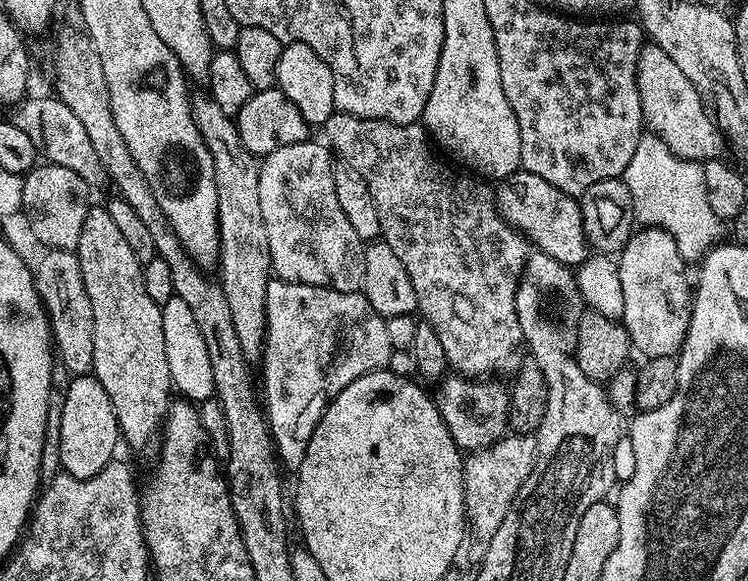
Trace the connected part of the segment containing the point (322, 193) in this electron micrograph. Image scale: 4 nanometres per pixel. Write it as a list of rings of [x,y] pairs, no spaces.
[[[307,140],[293,146],[280,147],[263,157],[260,164],[258,200],[261,203],[263,225],[266,226],[267,244],[270,246],[273,275],[291,284],[316,285],[342,293],[361,289],[365,270],[365,241],[355,233],[347,221],[335,193],[334,156],[325,143]]]

